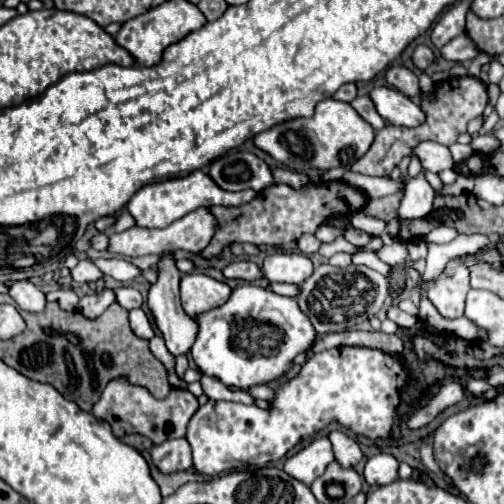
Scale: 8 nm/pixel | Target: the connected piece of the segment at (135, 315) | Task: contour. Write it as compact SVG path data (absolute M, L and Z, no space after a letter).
M140 308L130 312L130 326L134 328L134 334L140 336L140 338L150 340L154 336L154 328L152 328L148 316L144 314L144 310L140 310Z

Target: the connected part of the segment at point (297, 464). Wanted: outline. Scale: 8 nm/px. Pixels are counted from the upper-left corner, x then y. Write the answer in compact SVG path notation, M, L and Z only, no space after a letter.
M318 438L302 448L298 454L290 456L284 464L284 472L292 478L310 486L320 474L324 474L326 466L334 460L332 444L328 438Z

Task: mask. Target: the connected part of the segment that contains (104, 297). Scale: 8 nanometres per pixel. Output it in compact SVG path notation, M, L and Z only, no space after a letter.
M104 288L102 292L92 292L92 294L86 294L84 298L80 298L78 310L86 318L98 318L114 300L116 300L114 290L112 288Z

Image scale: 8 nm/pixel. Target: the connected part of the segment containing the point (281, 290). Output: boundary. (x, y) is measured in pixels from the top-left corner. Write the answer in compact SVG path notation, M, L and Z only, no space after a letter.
M272 282L266 288L270 292L274 292L274 294L280 294L280 296L292 296L292 298L296 298L296 294L298 294L298 286L294 286L294 284L276 284L276 282Z

